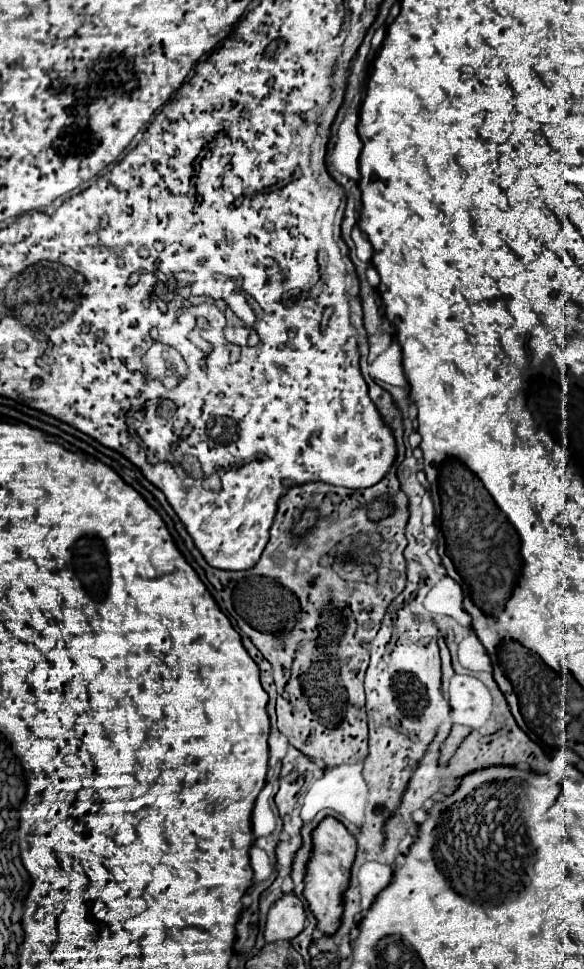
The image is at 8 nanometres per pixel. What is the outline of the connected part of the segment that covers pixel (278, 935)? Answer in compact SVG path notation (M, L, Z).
M283 895L269 911L265 941L293 941L305 929L305 909L295 895Z

